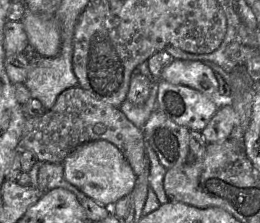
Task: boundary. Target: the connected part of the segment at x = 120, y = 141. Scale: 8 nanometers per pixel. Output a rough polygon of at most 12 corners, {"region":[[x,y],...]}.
{"region":[[80,86],[26,117],[19,150],[63,163],[78,146],[115,145],[136,176],[145,138]]}

